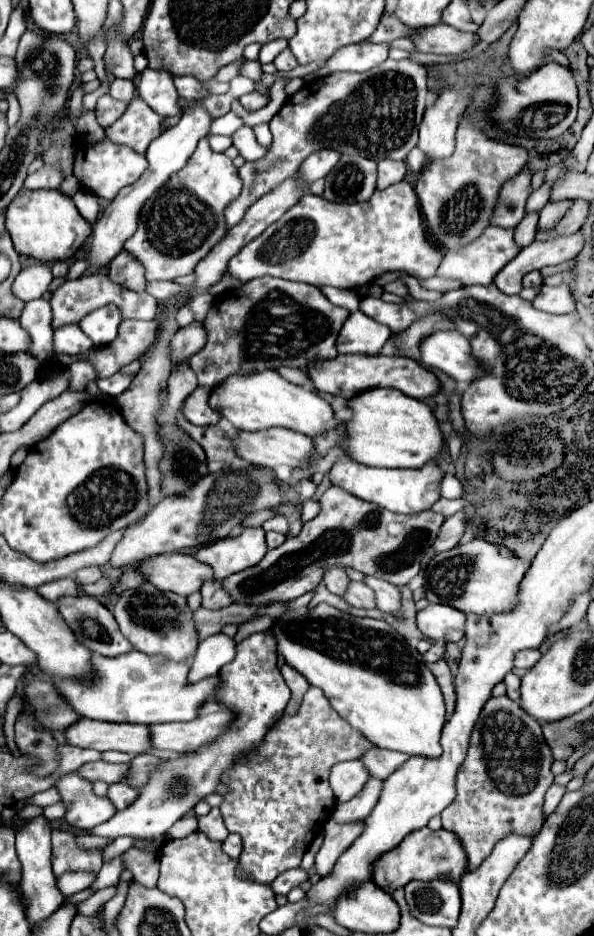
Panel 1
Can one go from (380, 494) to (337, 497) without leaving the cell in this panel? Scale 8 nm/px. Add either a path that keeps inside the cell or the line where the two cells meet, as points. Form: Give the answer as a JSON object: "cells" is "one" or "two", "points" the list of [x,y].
{"cells":"two","points":[[332,485],[342,487],[349,494],[355,495],[364,501],[375,503],[383,508],[383,510],[391,512],[391,514],[416,514],[431,509]]}

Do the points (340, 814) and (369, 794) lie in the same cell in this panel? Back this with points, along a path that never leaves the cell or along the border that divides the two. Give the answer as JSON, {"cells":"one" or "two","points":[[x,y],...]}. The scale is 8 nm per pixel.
{"cells":"one","points":[[356,804]]}

